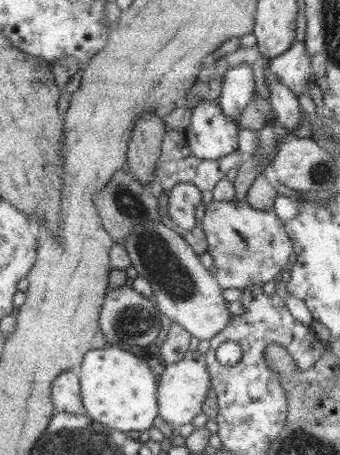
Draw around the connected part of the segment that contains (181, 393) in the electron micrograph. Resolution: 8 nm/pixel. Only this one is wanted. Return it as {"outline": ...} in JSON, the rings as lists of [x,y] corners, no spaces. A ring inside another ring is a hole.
{"outline":[[[186,351],[176,363],[167,363],[159,375],[156,384],[158,415],[172,429],[190,423],[201,412],[201,405],[210,385],[210,376],[206,369],[205,357],[197,351]]]}

